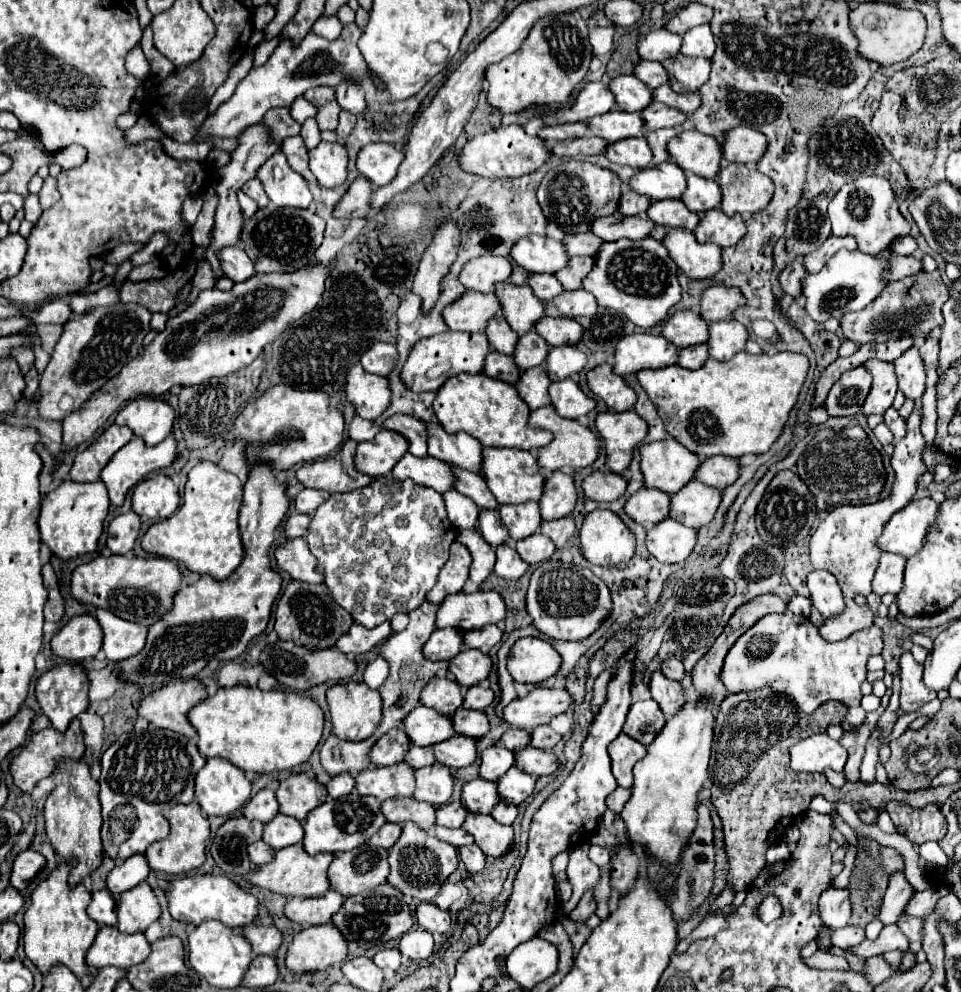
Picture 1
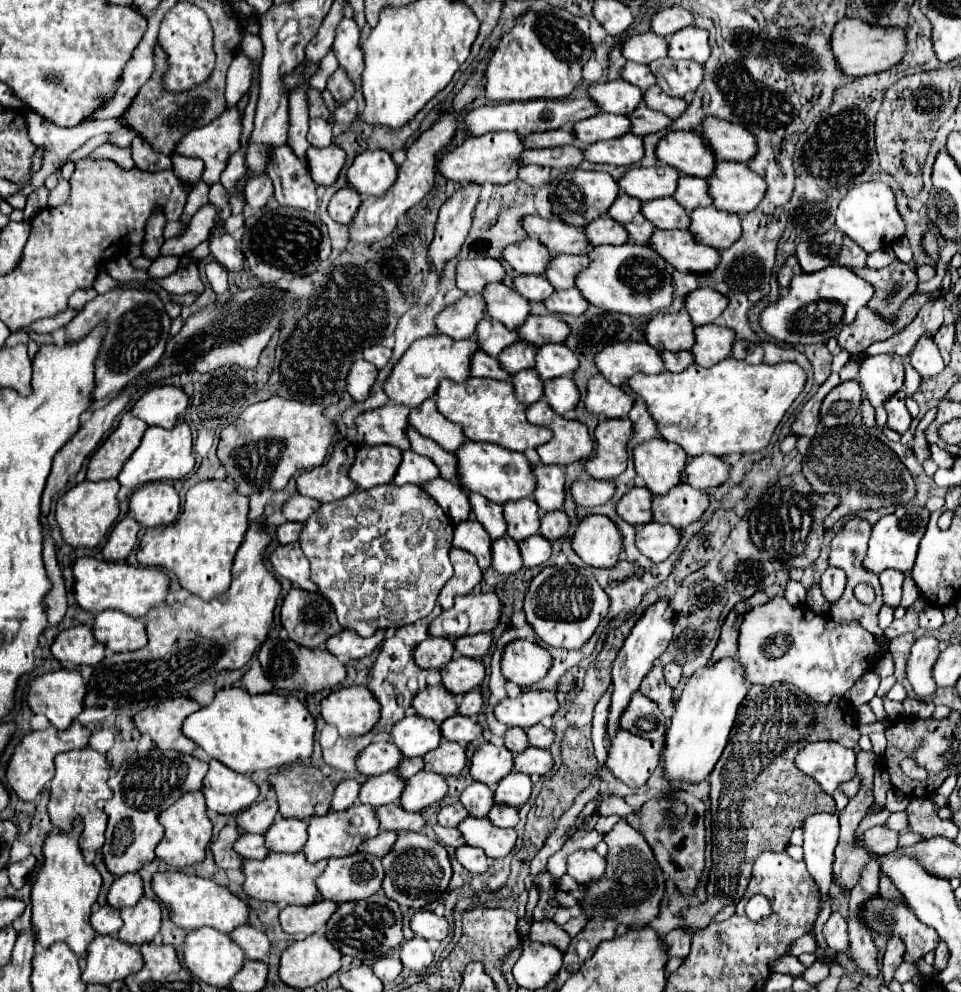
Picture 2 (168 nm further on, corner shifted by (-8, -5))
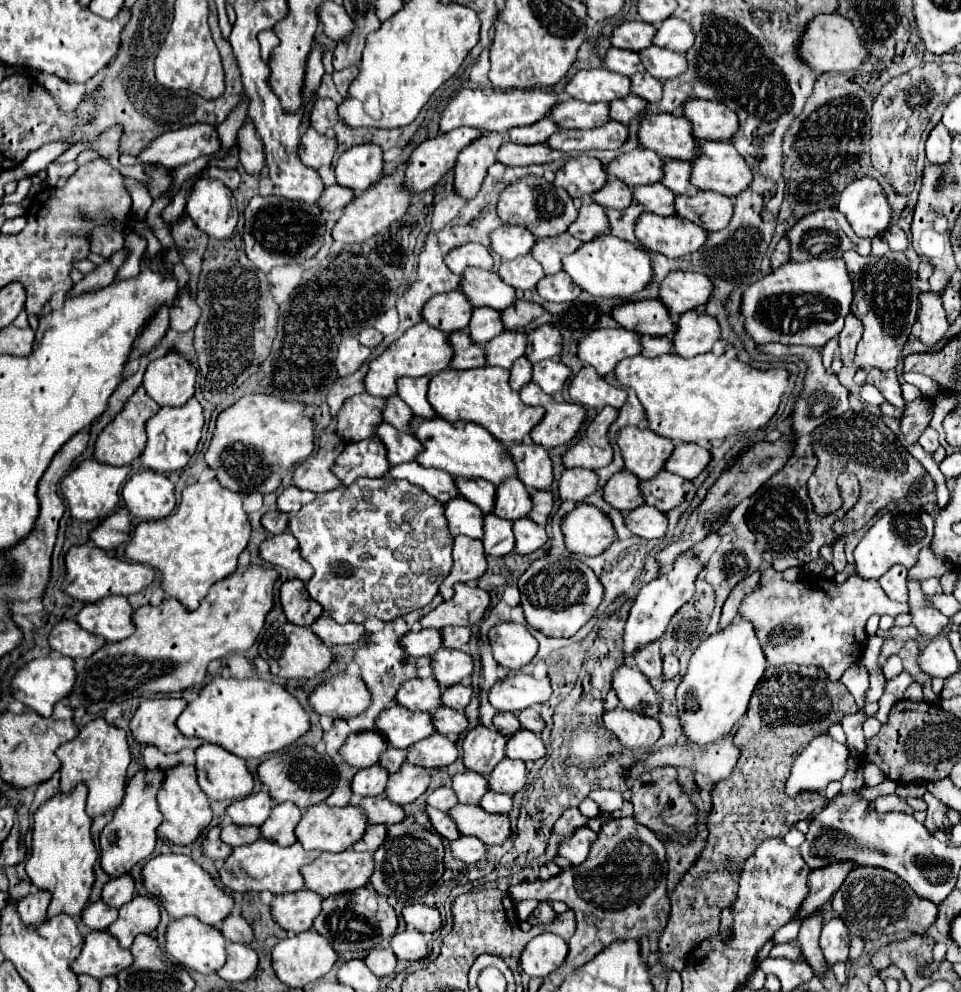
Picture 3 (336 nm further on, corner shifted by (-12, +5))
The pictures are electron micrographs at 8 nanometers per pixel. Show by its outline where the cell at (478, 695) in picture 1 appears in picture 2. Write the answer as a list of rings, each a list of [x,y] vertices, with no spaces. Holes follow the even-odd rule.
[[[473,688],[473,692],[467,692],[467,694],[461,698],[461,702],[459,702],[459,706],[457,706],[457,714],[471,718],[471,716],[477,716],[477,714],[479,714],[481,706],[483,706],[481,690],[479,690],[479,688]]]

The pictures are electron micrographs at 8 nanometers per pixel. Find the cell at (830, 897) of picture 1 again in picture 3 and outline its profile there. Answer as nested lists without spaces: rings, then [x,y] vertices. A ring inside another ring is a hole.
[[[835,916],[831,918],[829,922],[823,924],[823,930],[821,930],[821,950],[823,950],[823,956],[829,964],[829,968],[835,964],[835,962],[845,962],[847,960],[847,954],[849,954],[849,930],[845,926],[845,922]]]

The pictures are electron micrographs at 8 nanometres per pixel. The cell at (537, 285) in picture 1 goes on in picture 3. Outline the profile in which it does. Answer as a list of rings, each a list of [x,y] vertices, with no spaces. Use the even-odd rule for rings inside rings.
[[[529,254],[525,258],[505,260],[499,268],[499,276],[517,290],[533,290],[537,282],[545,276],[545,272],[541,264],[537,264],[535,258]]]

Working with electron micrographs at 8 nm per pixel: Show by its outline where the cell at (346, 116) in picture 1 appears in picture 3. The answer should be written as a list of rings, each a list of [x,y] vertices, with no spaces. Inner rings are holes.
[[[345,68],[345,70],[341,70],[341,72],[333,72],[333,82],[335,82],[335,86],[337,86],[337,92],[339,92],[343,98],[347,96],[347,90],[349,90],[351,82],[355,80],[355,76],[357,76],[355,68]]]

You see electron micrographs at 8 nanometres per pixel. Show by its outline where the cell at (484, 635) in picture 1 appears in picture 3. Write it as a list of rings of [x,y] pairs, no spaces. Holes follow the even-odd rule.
[[[447,626],[441,630],[443,634],[443,646],[455,648],[455,650],[467,650],[467,644],[471,640],[471,628],[463,626]]]

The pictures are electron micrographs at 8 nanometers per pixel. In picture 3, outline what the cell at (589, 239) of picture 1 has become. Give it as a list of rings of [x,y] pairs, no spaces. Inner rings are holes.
[[[525,176],[513,182],[511,186],[507,186],[499,196],[497,214],[507,224],[525,226],[527,230],[533,232],[537,240],[547,238],[547,236],[559,236],[567,232],[571,222],[577,220],[577,208],[573,200],[569,198],[569,194],[565,194],[565,190],[553,186],[545,178],[535,178],[535,176]]]

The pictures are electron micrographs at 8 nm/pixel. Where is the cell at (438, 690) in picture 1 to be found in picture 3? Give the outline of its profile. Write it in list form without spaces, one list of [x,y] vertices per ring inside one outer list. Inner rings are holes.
[[[411,678],[401,686],[397,692],[397,702],[409,710],[423,710],[423,712],[435,712],[441,704],[441,686],[435,678]]]

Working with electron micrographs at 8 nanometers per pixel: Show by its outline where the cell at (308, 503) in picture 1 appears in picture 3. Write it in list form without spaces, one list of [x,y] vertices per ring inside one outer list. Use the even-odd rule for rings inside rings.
[[[289,486],[285,488],[279,498],[277,498],[277,506],[281,512],[287,512],[287,514],[295,514],[297,510],[301,510],[301,506],[313,502],[317,498],[317,494],[313,492],[307,492],[307,490],[301,490],[297,486]]]

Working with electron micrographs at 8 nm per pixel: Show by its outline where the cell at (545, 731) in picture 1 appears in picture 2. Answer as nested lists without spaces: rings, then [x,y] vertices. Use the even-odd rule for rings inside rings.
[[[535,724],[533,728],[527,728],[527,738],[529,738],[529,744],[531,744],[531,746],[549,750],[549,746],[553,744],[555,734],[553,734],[551,728],[545,728],[543,724]]]

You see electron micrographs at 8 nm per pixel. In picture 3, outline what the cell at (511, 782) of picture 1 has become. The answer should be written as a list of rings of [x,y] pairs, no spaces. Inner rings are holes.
[[[505,758],[495,766],[495,770],[489,774],[487,782],[493,792],[503,792],[503,794],[513,796],[527,786],[529,772],[525,768],[525,762]]]

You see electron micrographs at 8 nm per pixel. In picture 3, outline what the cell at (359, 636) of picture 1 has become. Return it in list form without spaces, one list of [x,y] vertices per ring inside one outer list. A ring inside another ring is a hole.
[[[321,616],[319,622],[313,624],[313,632],[329,646],[339,644],[357,644],[365,636],[363,624],[337,624],[333,618]]]

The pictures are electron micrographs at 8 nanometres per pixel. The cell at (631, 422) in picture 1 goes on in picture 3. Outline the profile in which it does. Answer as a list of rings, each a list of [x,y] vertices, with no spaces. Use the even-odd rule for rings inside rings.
[[[605,406],[593,422],[589,422],[581,440],[569,448],[563,456],[565,468],[599,470],[613,462],[613,448],[609,442],[609,426],[617,420],[619,412],[613,406]]]

